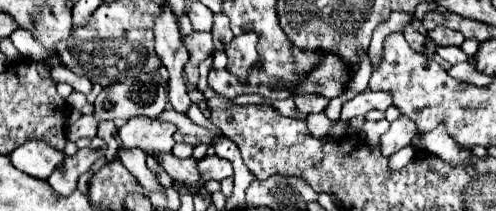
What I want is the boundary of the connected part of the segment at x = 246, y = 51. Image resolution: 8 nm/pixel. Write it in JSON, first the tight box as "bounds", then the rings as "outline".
{"bounds":[228,32,260,80],"outline":[[[254,32],[236,36],[230,46],[228,46],[228,70],[236,74],[240,80],[244,80],[254,64],[254,58],[258,56],[256,46],[258,46],[260,36]]]}

